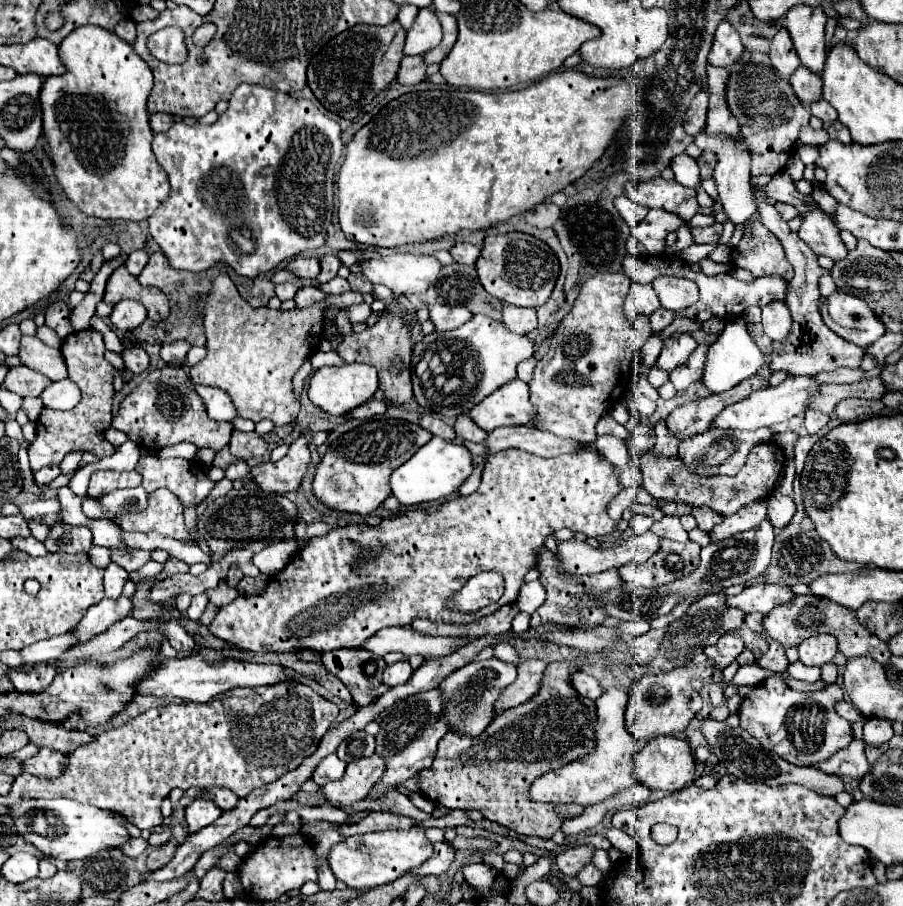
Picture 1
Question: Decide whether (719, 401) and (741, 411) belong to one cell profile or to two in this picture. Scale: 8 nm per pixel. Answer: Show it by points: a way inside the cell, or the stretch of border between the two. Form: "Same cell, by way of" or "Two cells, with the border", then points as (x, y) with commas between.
Two cells, with the border (711, 427), (713, 419), (716, 419), (716, 416), (725, 407), (741, 402), (741, 399), (746, 399), (750, 394), (753, 394), (753, 391), (759, 390)

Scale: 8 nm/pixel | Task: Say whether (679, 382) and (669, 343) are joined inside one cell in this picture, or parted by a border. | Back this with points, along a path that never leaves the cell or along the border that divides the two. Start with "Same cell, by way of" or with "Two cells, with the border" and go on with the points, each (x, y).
Two cells, with the border (669, 373), (672, 370), (675, 370), (678, 366), (684, 364), (684, 362), (686, 362), (686, 360), (694, 353), (694, 350), (699, 346), (699, 344)

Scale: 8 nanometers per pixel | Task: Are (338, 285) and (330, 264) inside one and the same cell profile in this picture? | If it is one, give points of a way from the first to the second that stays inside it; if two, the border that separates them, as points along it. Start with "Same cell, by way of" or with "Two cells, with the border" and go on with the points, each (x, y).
Two cells, with the border (319, 284), (325, 284), (326, 282), (333, 280), (338, 275)

